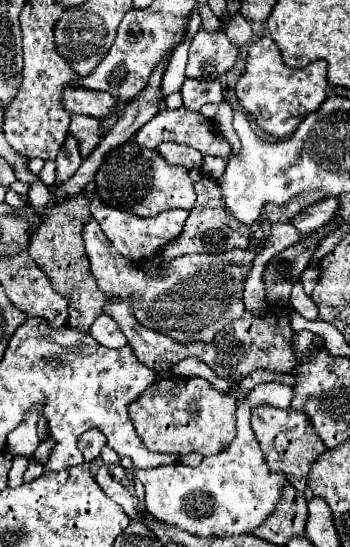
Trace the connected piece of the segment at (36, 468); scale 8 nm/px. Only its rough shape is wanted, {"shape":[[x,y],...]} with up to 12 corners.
{"shape":[[33,457],[24,473],[24,481],[31,482],[43,473],[43,464]]}

